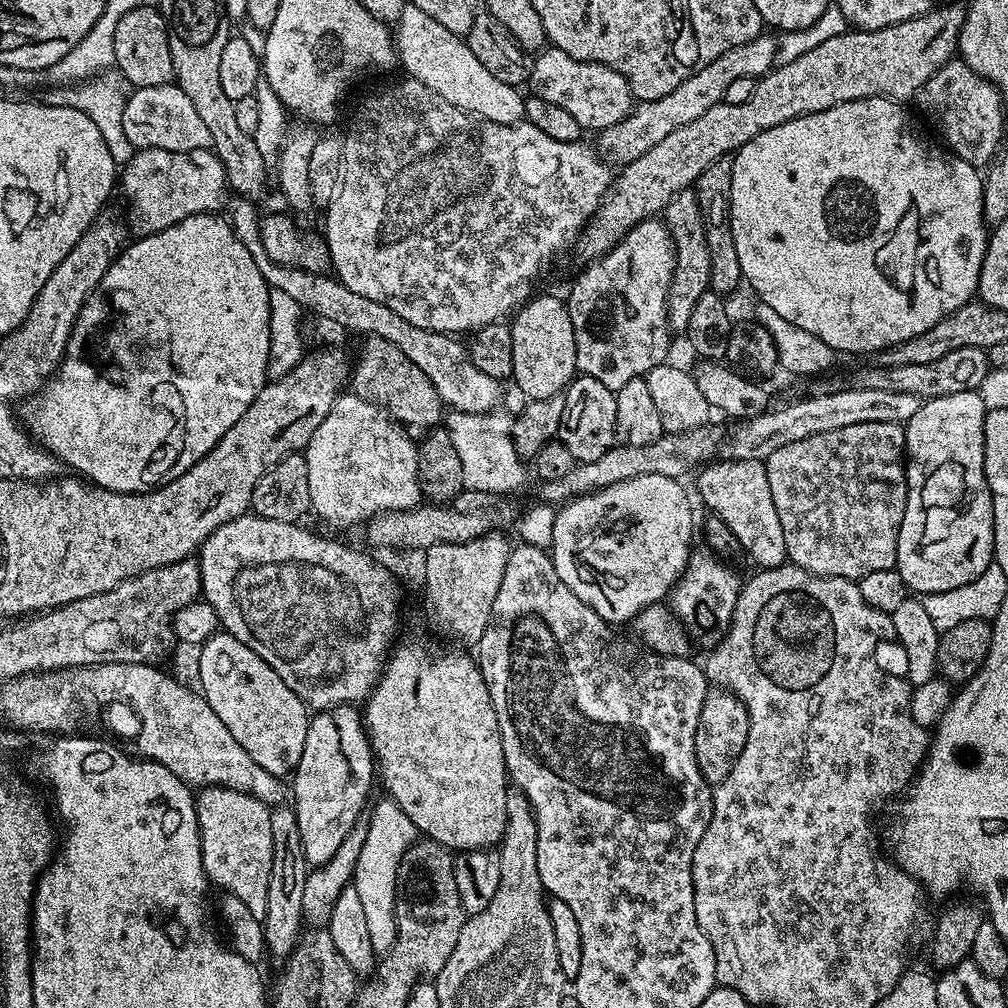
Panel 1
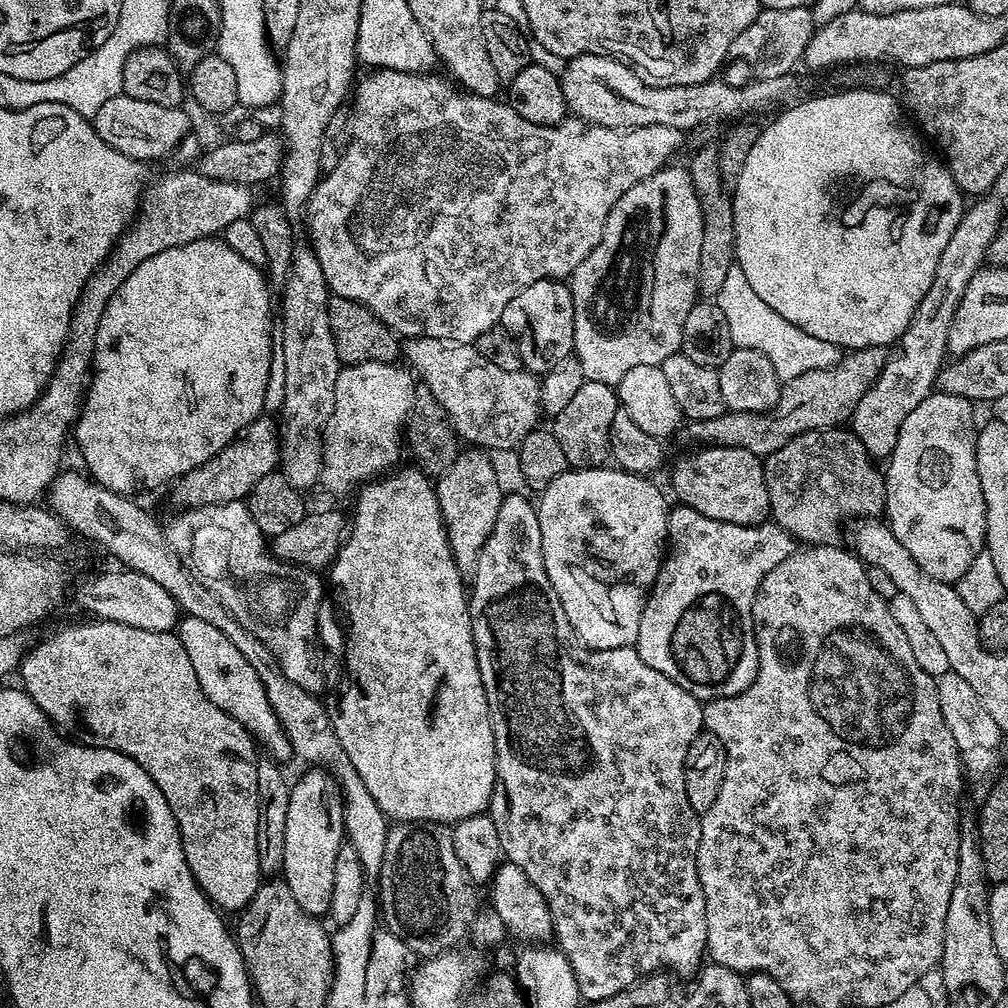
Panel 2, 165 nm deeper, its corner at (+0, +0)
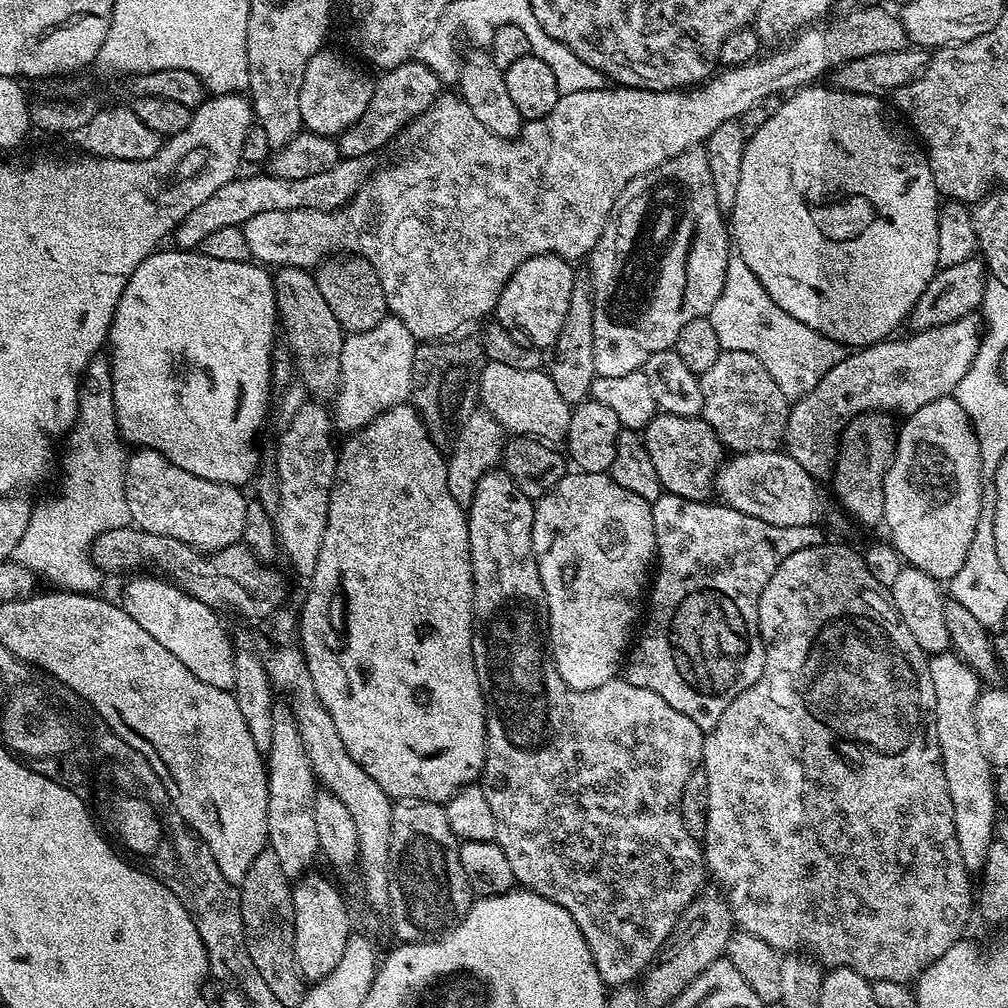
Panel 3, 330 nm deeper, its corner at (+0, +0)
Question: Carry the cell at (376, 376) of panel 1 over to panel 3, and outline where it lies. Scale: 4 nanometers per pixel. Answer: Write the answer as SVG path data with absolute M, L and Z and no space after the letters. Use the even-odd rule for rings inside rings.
M333 254L321 260L314 275L318 282L318 290L322 290L322 298L326 298L326 306L338 318L345 333L365 332L389 315L386 294L380 285L374 266L366 258L351 254Z

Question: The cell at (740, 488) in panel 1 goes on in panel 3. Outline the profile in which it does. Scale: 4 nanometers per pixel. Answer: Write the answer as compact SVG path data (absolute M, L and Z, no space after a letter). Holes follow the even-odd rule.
M660 412L642 429L642 435L646 454L654 462L654 471L664 492L691 500L708 500L713 495L716 473L726 459L726 449L704 419Z

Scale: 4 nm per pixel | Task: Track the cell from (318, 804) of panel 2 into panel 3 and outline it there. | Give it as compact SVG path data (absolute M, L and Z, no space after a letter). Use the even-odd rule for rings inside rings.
M304 874L292 884L294 902L294 954L300 975L305 981L317 982L326 978L342 958L342 950L350 947L352 920L339 890L324 876Z

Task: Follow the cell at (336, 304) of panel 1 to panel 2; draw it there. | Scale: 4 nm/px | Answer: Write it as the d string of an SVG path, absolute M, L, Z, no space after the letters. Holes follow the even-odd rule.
M409 336L402 344L403 359L410 365L411 371L422 381L423 387L446 410L456 428L456 434L465 445L475 446L481 450L515 449L526 438L526 434L537 431L539 420L542 420L540 407L540 380L527 370L515 372L502 370L482 358L475 343L463 344L450 342L442 338L426 338L425 336Z

